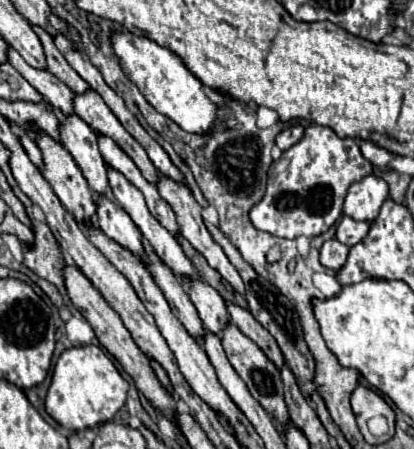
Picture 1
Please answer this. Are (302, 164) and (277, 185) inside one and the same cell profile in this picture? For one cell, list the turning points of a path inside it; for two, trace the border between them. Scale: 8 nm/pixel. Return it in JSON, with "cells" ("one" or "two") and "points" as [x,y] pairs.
{"cells":"one","points":[[295,172],[288,183]]}

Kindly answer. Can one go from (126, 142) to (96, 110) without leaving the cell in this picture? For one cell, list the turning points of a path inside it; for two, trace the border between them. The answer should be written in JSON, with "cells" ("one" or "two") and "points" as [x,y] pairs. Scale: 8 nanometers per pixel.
{"cells":"one","points":[[119,133]]}

